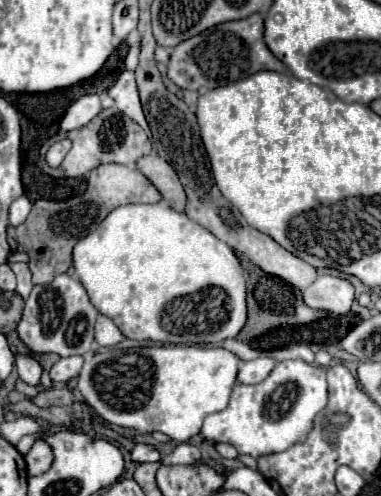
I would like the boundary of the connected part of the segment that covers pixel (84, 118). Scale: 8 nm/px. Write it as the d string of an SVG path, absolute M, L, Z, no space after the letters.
M86 94L78 98L64 114L60 122L60 132L70 132L78 130L84 124L88 124L96 114L100 112L100 98L96 94Z

